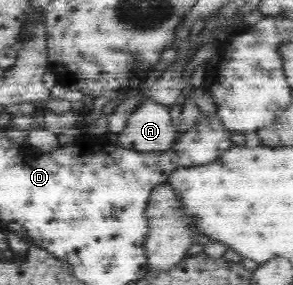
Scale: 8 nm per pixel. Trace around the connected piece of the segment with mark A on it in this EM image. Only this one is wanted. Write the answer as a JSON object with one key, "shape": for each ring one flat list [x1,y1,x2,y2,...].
{"shape":[[145,98,133,110,125,129,118,133,117,143,122,149,138,153,164,152,173,148,175,137,177,133,171,124,170,106]]}

